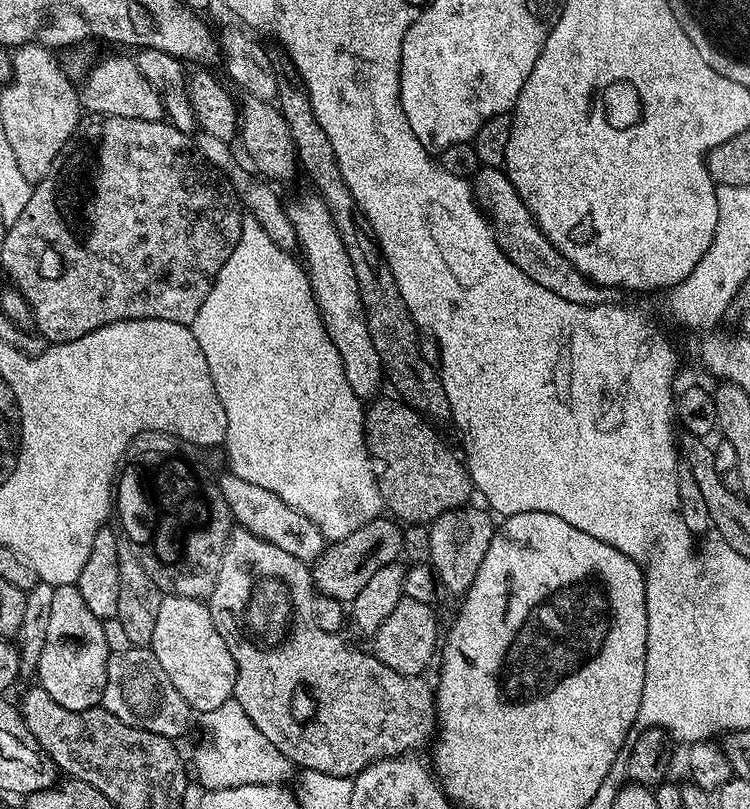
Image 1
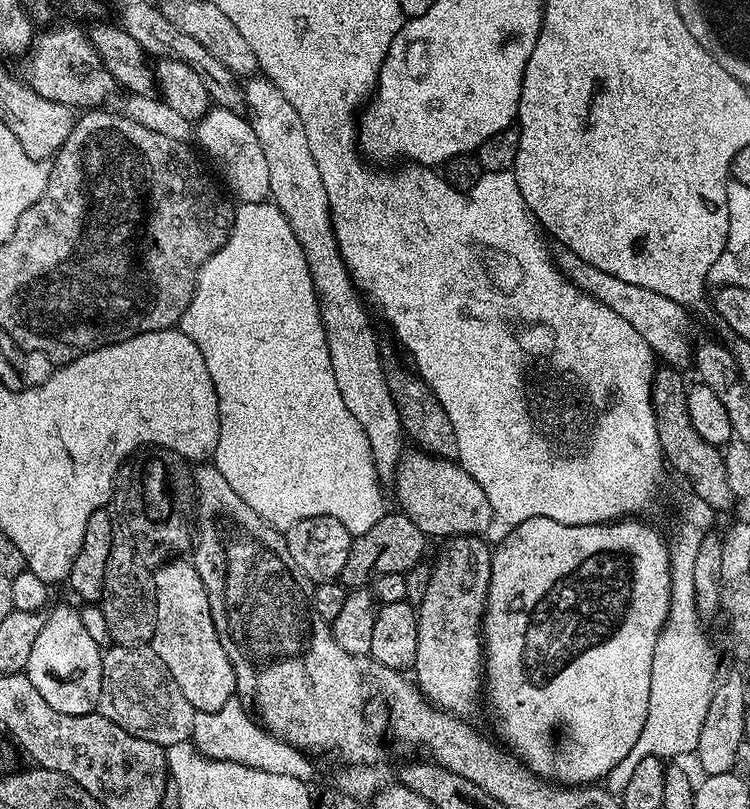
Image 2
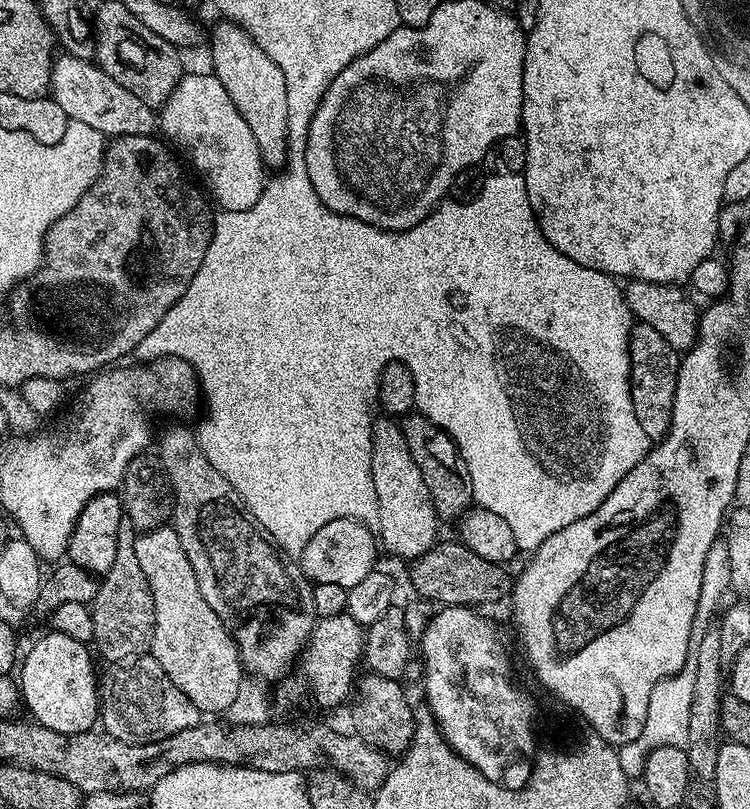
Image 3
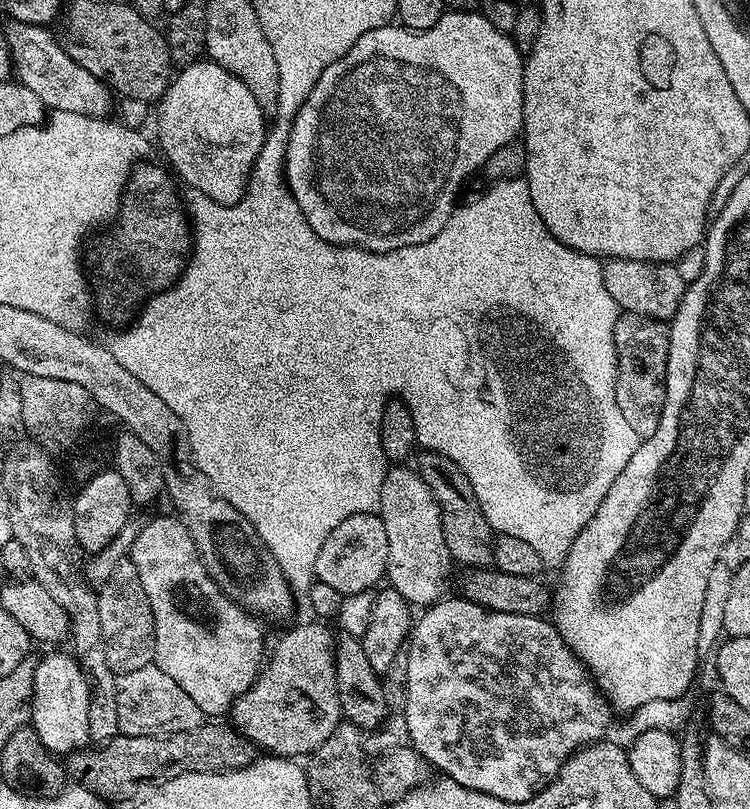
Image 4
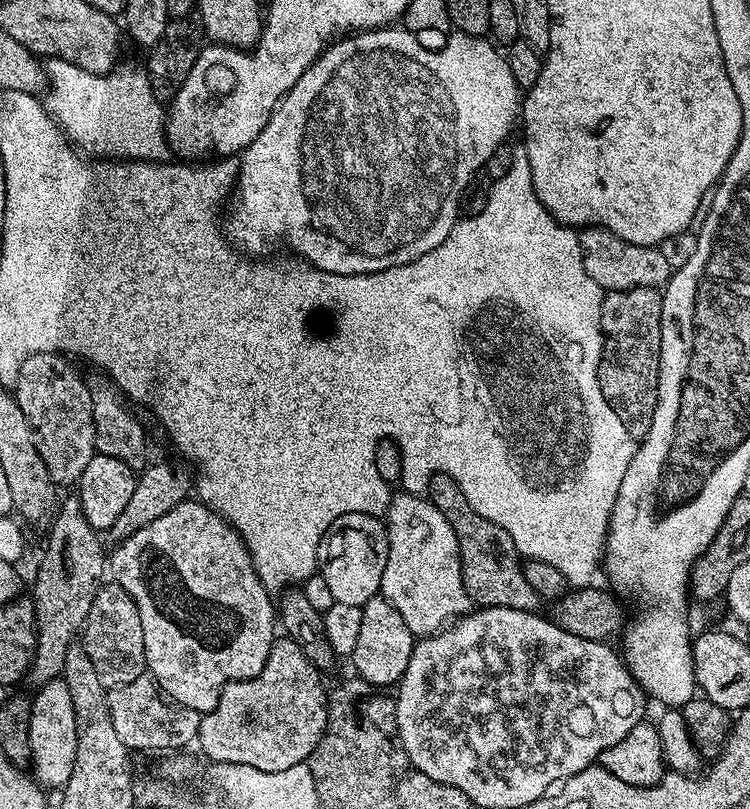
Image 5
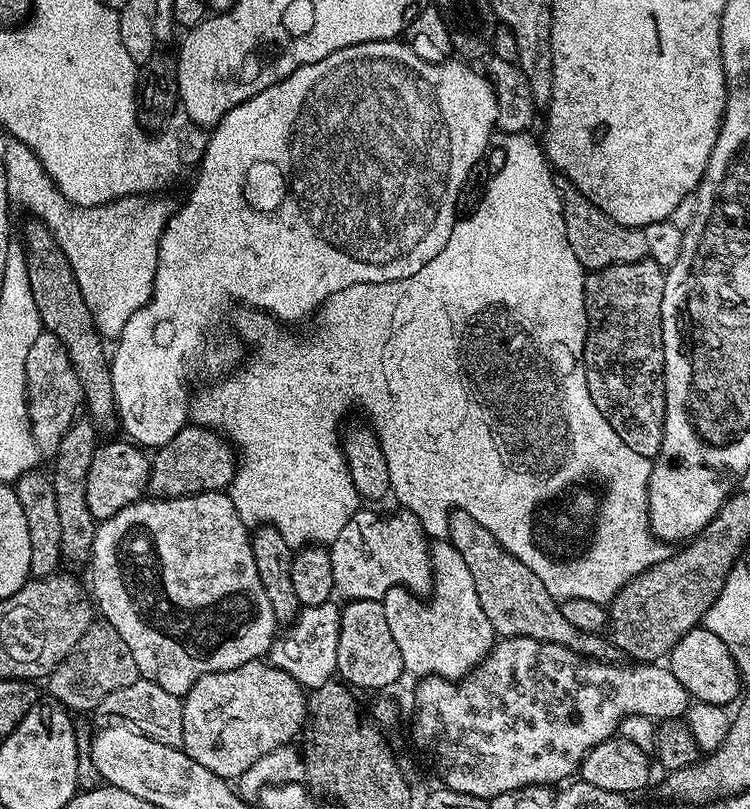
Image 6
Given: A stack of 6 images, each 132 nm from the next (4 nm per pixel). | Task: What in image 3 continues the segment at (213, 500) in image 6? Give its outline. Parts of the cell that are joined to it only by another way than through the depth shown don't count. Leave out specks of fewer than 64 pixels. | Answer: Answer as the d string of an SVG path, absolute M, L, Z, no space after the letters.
M161 526L140 532L134 554L138 554L138 562L142 562L142 574L146 574L154 598L154 638L150 655L199 712L227 713L238 695L239 684L246 677L246 669L240 663L240 651L227 626L210 610L206 598L202 598L194 566L190 566L182 542L178 542L175 527Z

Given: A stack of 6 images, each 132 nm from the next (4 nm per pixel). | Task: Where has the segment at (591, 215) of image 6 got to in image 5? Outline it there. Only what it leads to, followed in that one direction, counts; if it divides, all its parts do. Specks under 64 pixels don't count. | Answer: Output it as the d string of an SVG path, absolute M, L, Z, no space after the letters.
M591 226L583 229L579 237L586 274L590 274L590 278L594 278L594 282L598 282L598 286L603 288L605 293L635 288L660 290L672 277L674 270L670 262L666 262L666 257L660 253L659 247L631 244L618 238L610 230Z

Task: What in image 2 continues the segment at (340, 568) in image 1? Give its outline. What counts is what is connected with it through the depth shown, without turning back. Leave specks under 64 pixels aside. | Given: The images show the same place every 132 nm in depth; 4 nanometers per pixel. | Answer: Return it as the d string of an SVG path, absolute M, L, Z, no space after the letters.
M389 511L378 522L378 526L353 539L350 558L346 560L346 566L342 566L339 579L349 589L360 590L371 585L382 574L411 573L411 568L423 558L428 544L429 537L418 530L418 526L414 526L414 522L410 522L403 512Z

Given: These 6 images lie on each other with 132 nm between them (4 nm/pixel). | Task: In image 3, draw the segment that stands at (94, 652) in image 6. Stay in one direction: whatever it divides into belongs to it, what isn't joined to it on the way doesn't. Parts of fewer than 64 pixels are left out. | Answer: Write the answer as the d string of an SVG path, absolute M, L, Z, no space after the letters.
M127 519L118 526L118 554L114 554L114 566L103 573L98 594L90 605L94 644L100 647L108 662L145 655L151 649L154 638L154 598L150 594L146 574L142 574L142 562L138 562L138 554L134 554L137 535L137 529Z

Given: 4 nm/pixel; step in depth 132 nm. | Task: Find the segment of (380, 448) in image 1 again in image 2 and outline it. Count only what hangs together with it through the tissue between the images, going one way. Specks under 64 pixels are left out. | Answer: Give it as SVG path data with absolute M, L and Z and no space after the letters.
M419 450L405 451L398 462L394 481L399 511L404 513L425 536L483 537L494 525L490 498L482 491L482 486L470 478L470 474L456 460L444 460L440 456L429 456Z

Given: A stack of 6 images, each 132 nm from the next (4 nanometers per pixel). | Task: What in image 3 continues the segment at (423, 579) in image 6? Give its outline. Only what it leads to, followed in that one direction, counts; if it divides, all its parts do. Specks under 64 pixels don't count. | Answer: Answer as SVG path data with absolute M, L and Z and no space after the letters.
M338 518L322 526L322 530L318 530L318 534L306 542L306 546L298 553L298 563L312 584L331 582L349 589L358 586L358 582L362 582L362 578L366 578L366 574L377 567L376 548L378 552L377 537L369 525L361 520Z

